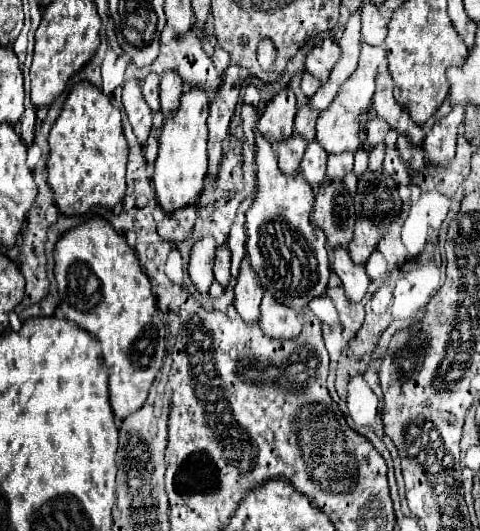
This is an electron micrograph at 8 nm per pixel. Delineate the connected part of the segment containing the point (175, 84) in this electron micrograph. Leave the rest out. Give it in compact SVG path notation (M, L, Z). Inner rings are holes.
M166 71L166 75L162 75L162 83L160 83L160 105L162 105L162 113L164 117L168 117L170 109L178 107L178 99L182 93L182 79L178 79L178 75L174 75L174 71Z

